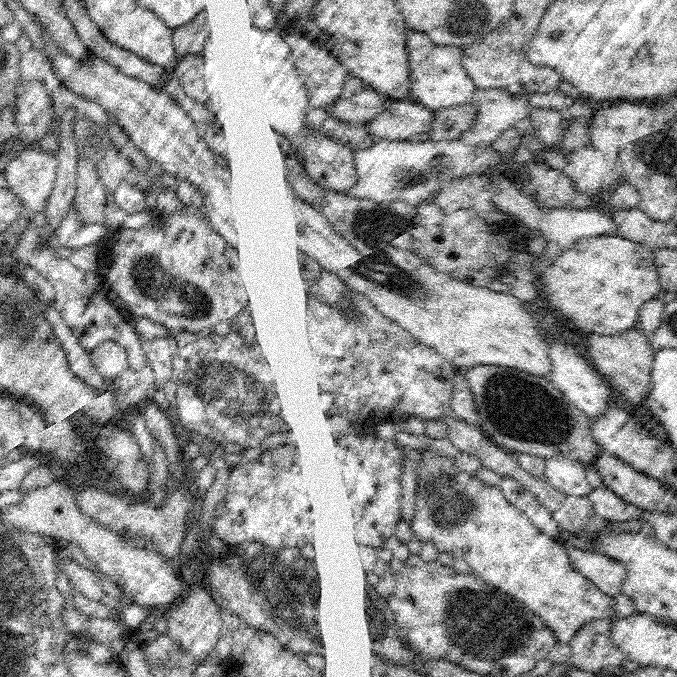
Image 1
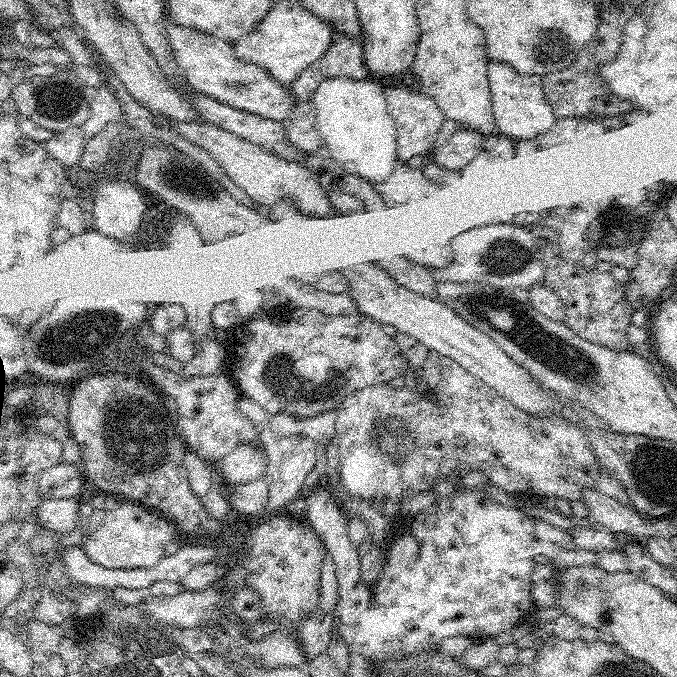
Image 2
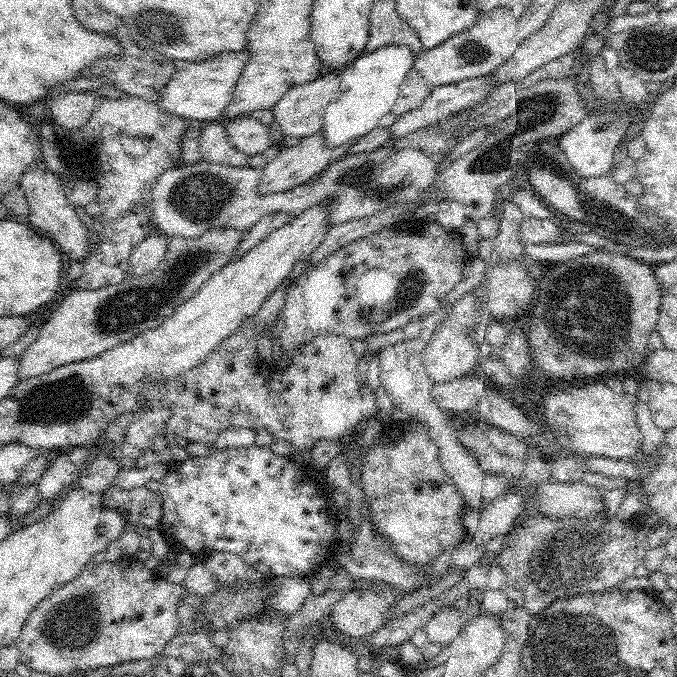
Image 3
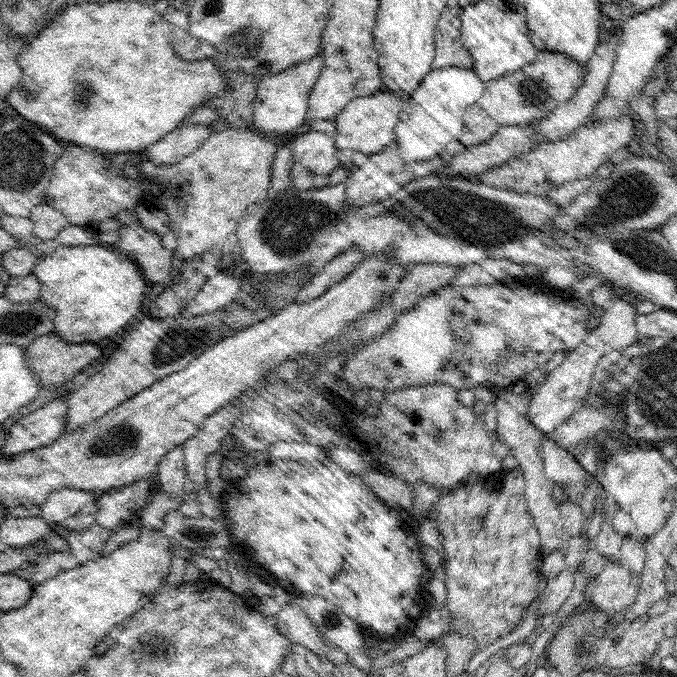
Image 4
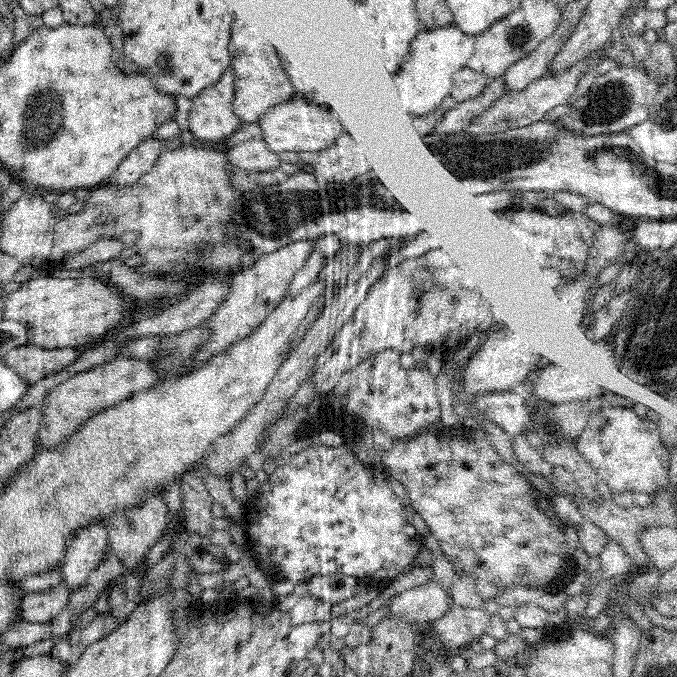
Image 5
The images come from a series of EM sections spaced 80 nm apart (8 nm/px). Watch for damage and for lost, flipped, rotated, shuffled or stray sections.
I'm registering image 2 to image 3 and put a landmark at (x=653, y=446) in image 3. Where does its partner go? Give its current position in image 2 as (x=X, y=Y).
(x=83, y=553)

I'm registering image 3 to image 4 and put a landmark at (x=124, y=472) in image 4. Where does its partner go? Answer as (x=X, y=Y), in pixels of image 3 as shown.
(x=68, y=433)

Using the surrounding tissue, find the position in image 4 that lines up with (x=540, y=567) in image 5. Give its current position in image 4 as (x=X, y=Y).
(x=513, y=626)

